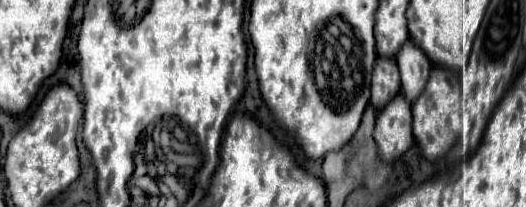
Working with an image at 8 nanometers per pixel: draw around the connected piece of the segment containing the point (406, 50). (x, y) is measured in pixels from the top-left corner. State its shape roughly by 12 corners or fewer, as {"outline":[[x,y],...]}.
{"outline":[[413,40],[395,58],[401,90],[413,102],[429,80],[431,60]]}

